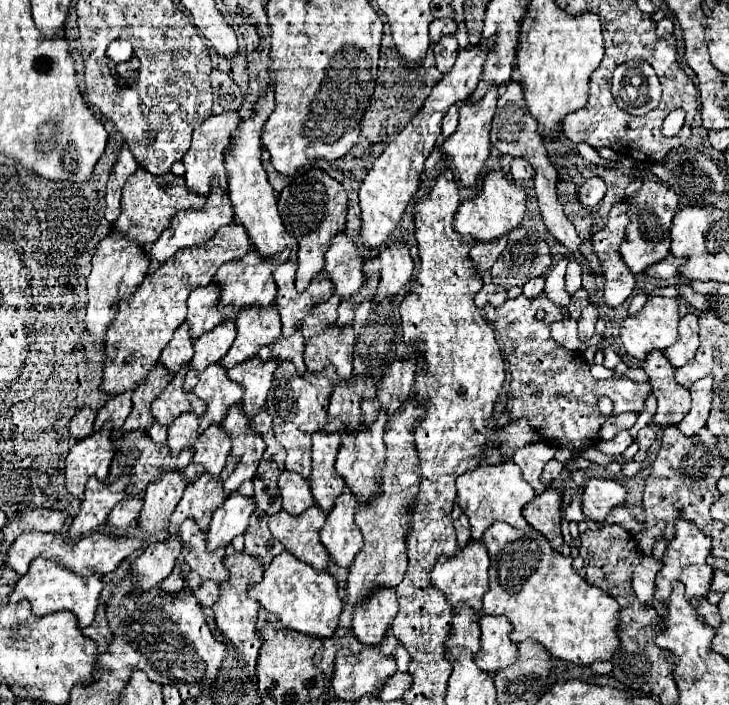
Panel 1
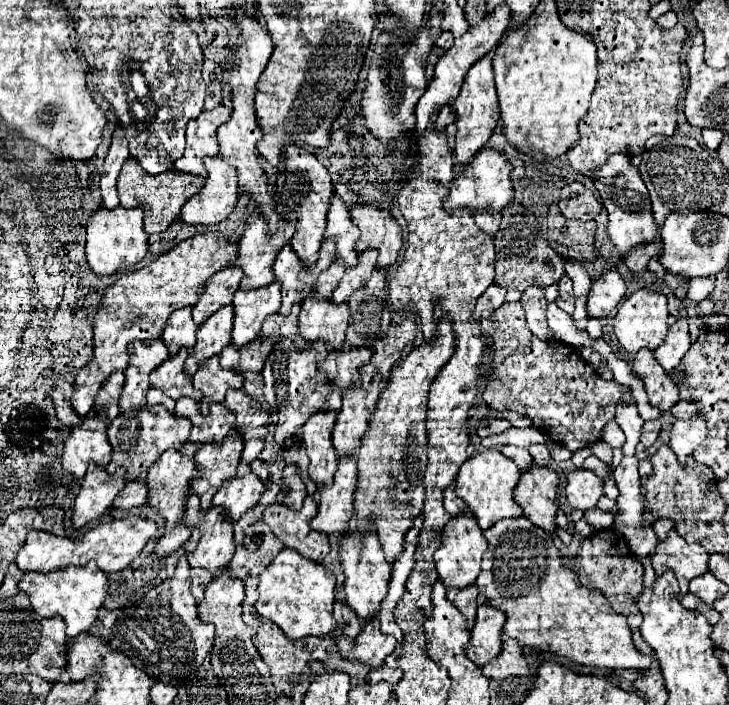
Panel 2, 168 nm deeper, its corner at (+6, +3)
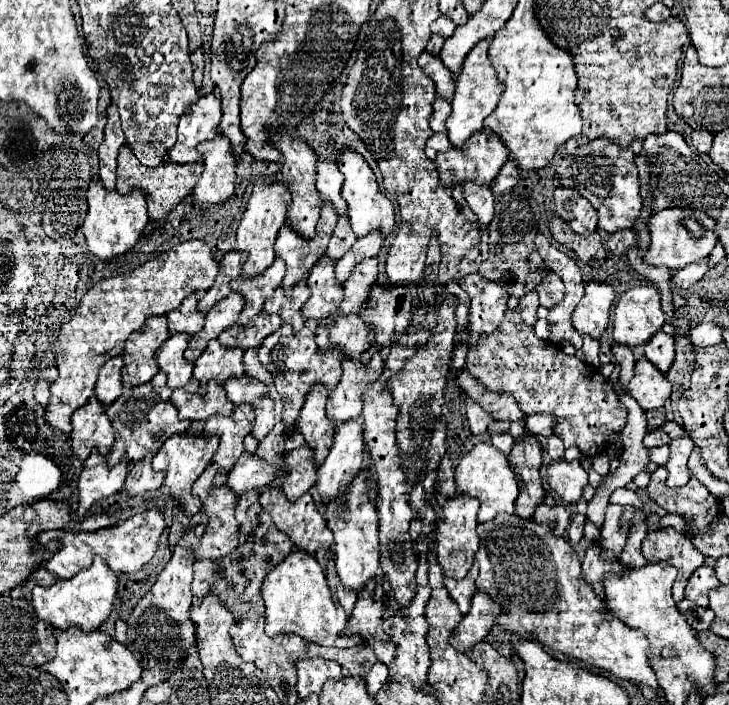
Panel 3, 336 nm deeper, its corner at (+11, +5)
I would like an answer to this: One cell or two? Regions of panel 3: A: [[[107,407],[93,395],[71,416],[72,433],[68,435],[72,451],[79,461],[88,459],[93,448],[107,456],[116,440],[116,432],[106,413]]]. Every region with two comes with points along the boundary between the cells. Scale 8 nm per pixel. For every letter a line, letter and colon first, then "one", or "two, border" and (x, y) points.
A: one

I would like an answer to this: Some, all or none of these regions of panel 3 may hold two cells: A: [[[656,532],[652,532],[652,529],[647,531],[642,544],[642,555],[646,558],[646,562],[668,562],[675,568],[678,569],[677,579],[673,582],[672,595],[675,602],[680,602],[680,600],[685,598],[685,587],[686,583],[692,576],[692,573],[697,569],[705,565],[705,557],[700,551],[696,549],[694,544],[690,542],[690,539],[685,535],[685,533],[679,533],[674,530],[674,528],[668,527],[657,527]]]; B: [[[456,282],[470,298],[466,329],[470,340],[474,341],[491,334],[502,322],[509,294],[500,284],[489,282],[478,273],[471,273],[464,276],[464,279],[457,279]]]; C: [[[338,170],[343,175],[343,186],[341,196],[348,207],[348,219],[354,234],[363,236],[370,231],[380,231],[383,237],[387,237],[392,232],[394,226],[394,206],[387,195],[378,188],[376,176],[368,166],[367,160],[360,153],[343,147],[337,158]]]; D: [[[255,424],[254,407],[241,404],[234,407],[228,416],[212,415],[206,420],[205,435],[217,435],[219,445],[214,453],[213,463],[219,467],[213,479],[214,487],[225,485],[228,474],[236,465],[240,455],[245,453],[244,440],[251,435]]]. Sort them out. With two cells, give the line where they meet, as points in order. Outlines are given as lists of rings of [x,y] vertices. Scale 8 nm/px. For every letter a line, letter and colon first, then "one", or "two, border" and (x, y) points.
A: one
B: one
C: one
D: one

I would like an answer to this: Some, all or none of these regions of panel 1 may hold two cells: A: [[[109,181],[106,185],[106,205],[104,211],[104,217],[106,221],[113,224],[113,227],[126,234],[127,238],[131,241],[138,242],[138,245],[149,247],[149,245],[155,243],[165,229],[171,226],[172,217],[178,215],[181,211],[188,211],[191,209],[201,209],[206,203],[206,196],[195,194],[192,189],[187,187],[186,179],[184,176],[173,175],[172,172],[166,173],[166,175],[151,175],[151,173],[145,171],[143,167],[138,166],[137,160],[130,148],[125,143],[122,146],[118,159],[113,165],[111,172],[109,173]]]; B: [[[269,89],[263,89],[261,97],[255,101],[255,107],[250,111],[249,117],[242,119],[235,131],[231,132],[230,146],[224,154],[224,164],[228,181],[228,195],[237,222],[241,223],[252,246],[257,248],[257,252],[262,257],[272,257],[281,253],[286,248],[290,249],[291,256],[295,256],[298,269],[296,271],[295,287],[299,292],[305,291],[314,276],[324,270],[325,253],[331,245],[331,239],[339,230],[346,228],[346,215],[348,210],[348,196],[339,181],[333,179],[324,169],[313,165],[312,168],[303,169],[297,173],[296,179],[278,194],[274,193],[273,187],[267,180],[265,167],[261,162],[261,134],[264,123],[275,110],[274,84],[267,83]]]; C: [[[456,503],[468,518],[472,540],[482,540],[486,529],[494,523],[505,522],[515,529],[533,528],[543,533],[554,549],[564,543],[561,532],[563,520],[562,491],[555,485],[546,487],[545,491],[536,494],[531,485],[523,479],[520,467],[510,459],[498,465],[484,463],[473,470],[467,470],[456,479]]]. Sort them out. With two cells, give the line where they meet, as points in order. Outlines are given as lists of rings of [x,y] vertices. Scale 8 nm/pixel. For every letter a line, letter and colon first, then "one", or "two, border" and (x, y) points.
A: two, border (138, 166), (122, 186), (119, 201), (120, 212), (113, 225)
B: two, border (277, 196), (277, 210), (284, 227), (295, 239), (297, 245), (295, 255)
C: two, border (536, 494), (521, 509), (522, 516), (530, 527)

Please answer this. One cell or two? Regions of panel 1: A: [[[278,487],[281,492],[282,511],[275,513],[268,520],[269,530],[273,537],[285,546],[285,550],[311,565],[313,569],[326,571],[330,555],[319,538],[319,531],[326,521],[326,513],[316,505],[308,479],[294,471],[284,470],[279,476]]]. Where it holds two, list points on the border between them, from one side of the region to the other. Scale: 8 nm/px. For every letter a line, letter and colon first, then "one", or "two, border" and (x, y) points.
A: two, border (315, 504), (299, 514), (291, 514), (283, 510)

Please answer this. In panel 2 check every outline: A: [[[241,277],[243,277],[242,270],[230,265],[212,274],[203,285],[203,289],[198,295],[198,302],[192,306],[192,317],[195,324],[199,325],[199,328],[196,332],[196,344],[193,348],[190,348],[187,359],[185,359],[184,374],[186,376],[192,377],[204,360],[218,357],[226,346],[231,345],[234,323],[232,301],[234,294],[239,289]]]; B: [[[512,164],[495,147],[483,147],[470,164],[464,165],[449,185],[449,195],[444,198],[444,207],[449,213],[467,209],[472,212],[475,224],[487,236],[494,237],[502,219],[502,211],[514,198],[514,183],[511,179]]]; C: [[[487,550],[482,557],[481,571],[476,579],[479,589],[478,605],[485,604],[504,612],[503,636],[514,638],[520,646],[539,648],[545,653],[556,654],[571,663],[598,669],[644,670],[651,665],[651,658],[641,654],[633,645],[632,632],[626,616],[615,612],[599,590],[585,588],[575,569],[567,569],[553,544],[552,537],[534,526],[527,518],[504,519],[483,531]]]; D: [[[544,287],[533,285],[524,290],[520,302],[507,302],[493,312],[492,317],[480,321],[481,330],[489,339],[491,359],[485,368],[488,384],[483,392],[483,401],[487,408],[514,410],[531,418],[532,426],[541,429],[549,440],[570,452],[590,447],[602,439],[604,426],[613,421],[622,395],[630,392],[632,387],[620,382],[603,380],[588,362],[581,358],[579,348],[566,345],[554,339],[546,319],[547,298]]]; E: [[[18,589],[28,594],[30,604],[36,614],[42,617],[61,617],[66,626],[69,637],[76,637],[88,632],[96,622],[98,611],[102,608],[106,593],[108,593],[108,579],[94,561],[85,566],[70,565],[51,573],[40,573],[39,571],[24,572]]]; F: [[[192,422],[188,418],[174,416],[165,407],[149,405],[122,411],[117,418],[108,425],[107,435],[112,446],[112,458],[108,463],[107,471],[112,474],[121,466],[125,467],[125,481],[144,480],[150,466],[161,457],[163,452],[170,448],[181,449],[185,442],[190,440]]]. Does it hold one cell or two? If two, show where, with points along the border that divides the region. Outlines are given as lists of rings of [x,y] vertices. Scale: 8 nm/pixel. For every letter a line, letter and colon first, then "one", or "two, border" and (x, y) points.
A: two, border (231, 305), (223, 305), (199, 325)
B: two, border (472, 213), (478, 210), (491, 210), (501, 213)
C: one
D: two, border (520, 302), (527, 327), (540, 339), (553, 339)
E: one
F: one

